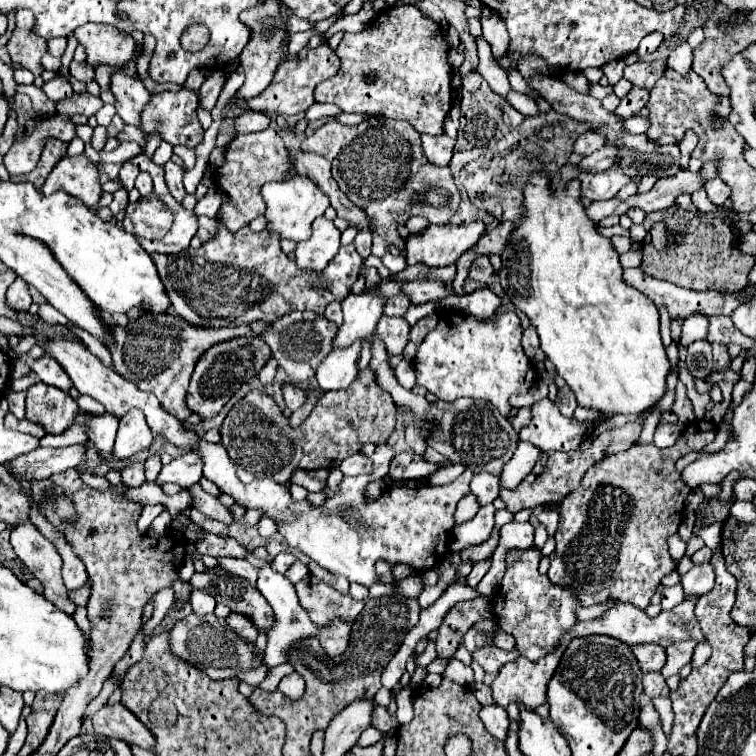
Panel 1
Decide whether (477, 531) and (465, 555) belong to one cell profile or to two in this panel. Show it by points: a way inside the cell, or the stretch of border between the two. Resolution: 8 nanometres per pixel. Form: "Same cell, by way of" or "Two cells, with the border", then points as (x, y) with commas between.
Two cells, with the border (458, 552), (460, 550), (463, 550), (464, 548), (480, 545), (484, 542), (487, 542), (490, 539), (491, 533), (495, 525)

